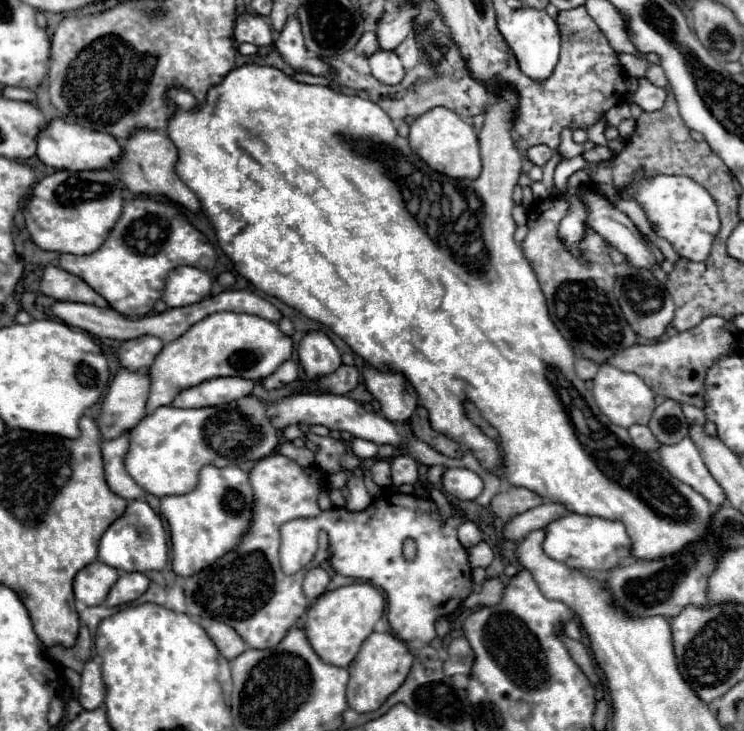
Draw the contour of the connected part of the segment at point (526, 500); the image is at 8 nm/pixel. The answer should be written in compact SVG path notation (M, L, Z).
M511 487L505 493L499 493L497 497L493 497L491 501L491 509L493 513L497 513L503 521L519 515L521 511L529 511L537 505L543 503L543 497L539 497L537 493L525 489L525 487Z

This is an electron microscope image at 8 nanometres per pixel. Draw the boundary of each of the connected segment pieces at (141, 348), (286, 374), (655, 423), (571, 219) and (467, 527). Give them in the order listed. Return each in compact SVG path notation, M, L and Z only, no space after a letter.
M143 335L137 339L123 341L119 347L119 363L121 367L129 367L131 371L143 371L153 365L153 359L163 349L163 341L153 335Z
M289 359L289 361L285 361L273 375L265 377L265 379L263 379L263 385L265 385L267 389L277 389L277 387L281 387L281 385L285 385L285 383L295 381L297 375L299 375L299 367L297 367L295 361Z
M665 399L655 407L653 417L647 427L657 437L657 441L663 445L675 445L689 433L687 419L679 403L673 399Z
M569 199L569 213L559 225L559 237L567 243L567 247L577 255L577 243L585 237L585 215L587 209L579 199Z
M473 521L463 523L463 525L459 527L457 535L459 535L459 541L461 541L463 547L473 547L473 545L477 545L477 543L483 541L481 531L479 531L479 527L477 527Z

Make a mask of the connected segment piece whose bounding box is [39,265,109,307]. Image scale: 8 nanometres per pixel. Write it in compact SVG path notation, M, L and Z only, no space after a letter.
M47 265L43 269L39 289L43 295L53 297L57 301L79 301L79 303L91 303L97 307L109 305L83 279L79 279L77 275L71 275L71 273L63 271L61 267L55 267L55 265Z

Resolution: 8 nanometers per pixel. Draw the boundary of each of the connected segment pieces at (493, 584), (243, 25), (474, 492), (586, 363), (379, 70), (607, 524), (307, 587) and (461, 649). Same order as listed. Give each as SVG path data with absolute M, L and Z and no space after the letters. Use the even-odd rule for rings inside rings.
M497 577L495 579L485 579L481 593L471 593L463 601L463 605L467 605L467 607L475 607L475 605L497 605L501 601L501 597L503 597L503 589L505 589L505 585L503 585L501 579L497 579Z
M245 11L235 21L235 39L237 43L253 43L257 47L273 47L271 43L271 29L263 21L261 15L255 15L251 11Z
M453 467L453 469L445 471L445 475L443 475L443 487L453 497L467 501L467 499L477 499L477 495L483 491L483 481L471 469Z
M577 359L577 363L575 363L575 371L577 371L579 379L587 381L587 379L593 379L593 377L597 375L599 365L593 363L593 361L589 361L589 359Z
M379 49L377 53L373 53L369 57L369 65L371 65L371 75L375 79L379 79L381 83L385 83L385 85L395 85L405 75L401 59L397 57L395 51Z
M569 513L565 519L557 519L557 523L549 523L545 527L547 537L543 543L545 553L561 561L573 569L593 569L593 571L609 571L613 567L625 565L631 561L631 539L621 521L609 521L601 517L587 517Z
M321 567L309 569L305 579L303 579L303 593L305 593L305 597L309 601L317 599L327 589L329 581L331 581L331 577L329 577L329 573L325 569L321 569Z
M459 637L449 645L447 651L449 651L449 659L445 661L445 673L447 675L455 675L455 673L469 675L473 667L473 649L469 641L465 637Z

